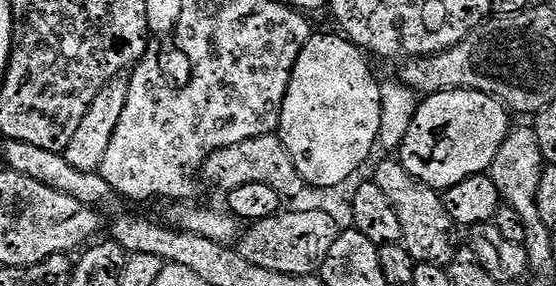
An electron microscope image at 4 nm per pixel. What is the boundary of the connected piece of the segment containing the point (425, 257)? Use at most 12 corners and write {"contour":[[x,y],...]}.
{"contour":[[394,157],[372,182],[416,262],[449,268],[459,232],[442,195]]}

